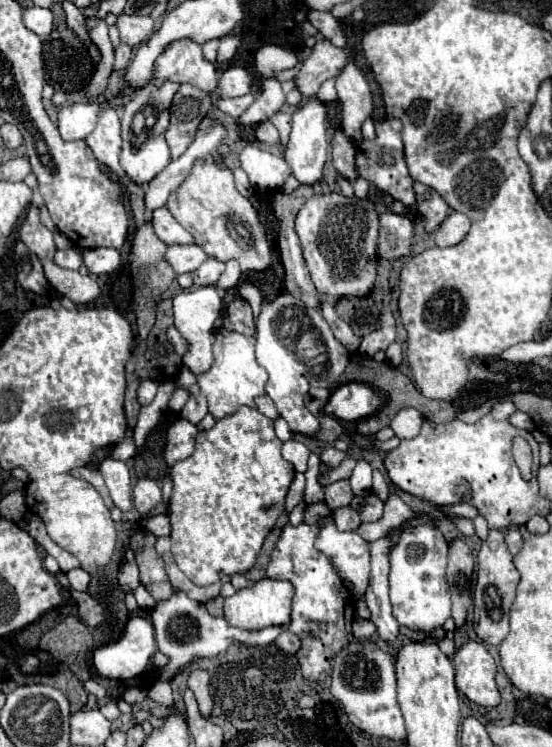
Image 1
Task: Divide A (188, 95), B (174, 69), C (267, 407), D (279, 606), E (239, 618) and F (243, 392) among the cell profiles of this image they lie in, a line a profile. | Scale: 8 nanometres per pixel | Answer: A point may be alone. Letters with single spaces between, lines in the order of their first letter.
A
B
C
D E
F

